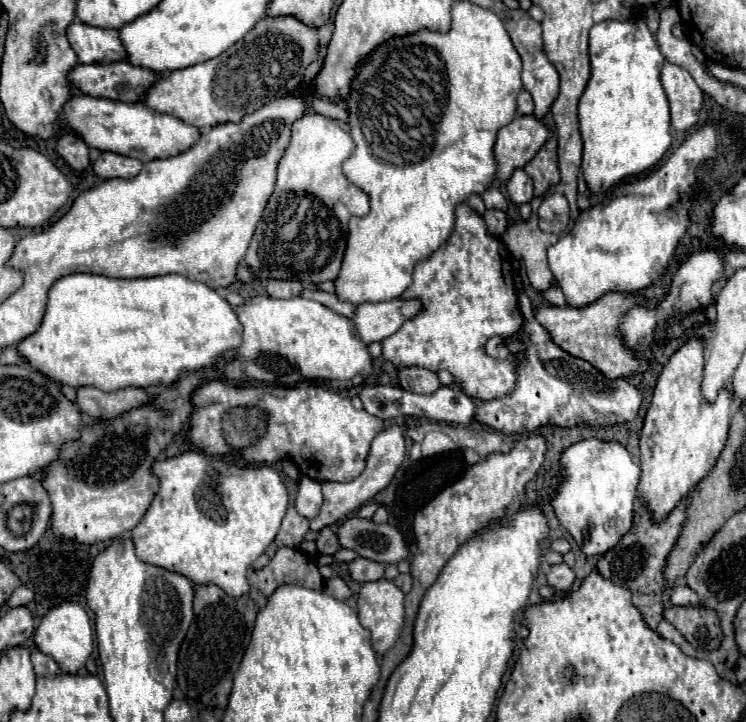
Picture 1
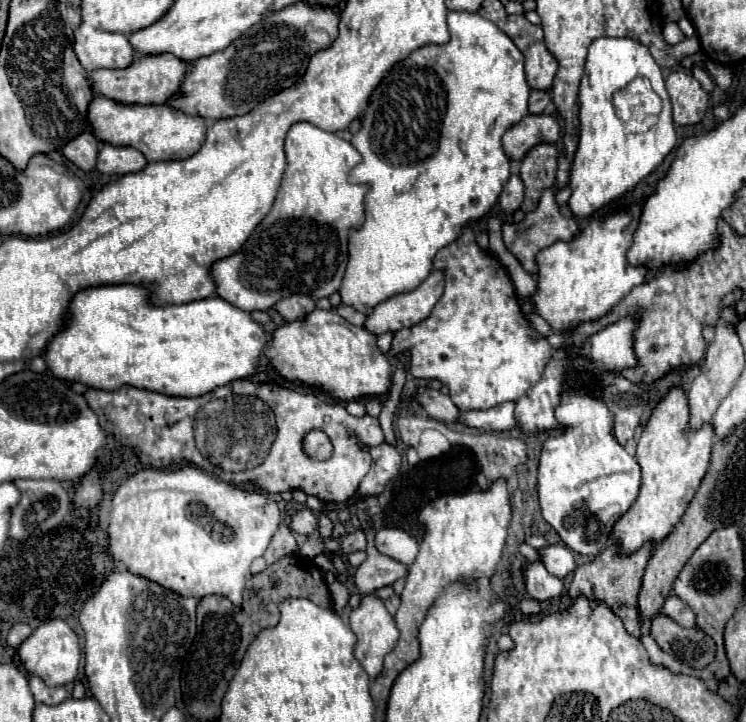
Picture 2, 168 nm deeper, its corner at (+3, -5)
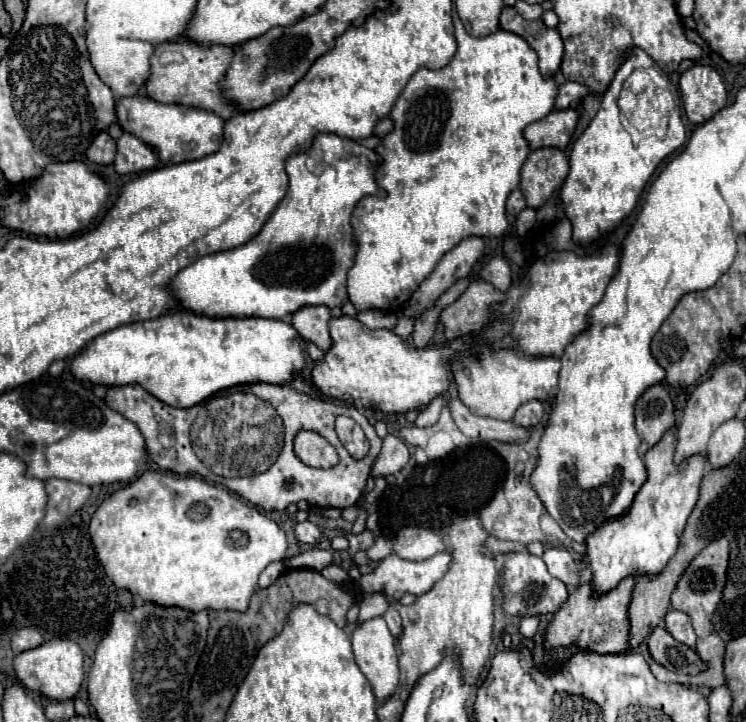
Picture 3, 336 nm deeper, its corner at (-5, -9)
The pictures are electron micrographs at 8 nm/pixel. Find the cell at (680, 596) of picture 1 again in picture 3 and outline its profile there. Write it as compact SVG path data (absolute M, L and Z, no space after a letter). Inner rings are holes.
M669 610L665 616L665 630L681 644L695 648L695 630L691 626L691 620L685 612Z

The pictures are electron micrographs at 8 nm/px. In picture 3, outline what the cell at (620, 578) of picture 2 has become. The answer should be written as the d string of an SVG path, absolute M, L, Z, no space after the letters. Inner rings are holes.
M625 578L619 582L617 588L613 588L607 594L593 596L593 590L589 584L579 586L567 602L559 608L559 612L553 616L553 620L545 628L545 640L543 646L547 650L575 644L581 650L591 650L597 654L621 654L627 650L627 636L629 636L629 620L627 620L627 608L631 600L631 590L635 586L635 578Z

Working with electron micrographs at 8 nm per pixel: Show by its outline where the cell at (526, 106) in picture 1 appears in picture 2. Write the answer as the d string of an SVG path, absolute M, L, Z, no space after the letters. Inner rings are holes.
M533 90L531 96L529 96L529 112L531 114L541 114L543 108L549 104L549 100L551 100L549 92L537 92L537 90Z

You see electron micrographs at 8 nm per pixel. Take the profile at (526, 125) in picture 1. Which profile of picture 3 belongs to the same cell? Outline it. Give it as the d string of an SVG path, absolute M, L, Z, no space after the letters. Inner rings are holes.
M573 108L553 110L545 118L529 124L525 128L525 138L529 140L531 150L543 146L555 146L559 150L565 150L575 132L577 120L579 112Z

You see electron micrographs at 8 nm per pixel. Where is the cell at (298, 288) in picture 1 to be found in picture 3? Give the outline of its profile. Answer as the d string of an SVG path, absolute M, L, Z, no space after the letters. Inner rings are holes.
M303 306L291 316L291 324L297 328L297 332L323 352L327 352L333 344L329 336L329 320L331 312L325 306Z

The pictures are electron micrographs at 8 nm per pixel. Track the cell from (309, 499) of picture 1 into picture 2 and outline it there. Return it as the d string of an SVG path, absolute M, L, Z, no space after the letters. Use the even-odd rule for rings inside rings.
M303 508L303 510L295 512L291 520L293 520L293 522L291 522L291 530L297 532L297 534L309 536L309 534L313 534L315 528L317 528L317 518L315 518L315 514L313 514L309 508Z

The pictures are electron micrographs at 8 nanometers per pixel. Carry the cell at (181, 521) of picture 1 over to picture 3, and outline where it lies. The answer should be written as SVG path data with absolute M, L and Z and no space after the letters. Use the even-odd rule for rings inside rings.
M147 470L135 482L131 482L129 486L117 490L109 498L105 498L101 502L101 506L95 510L95 514L91 516L89 536L91 536L91 542L93 542L95 554L101 562L101 566L105 568L105 574L113 580L113 584L117 584L117 588L127 590L133 596L139 596L143 602L153 600L153 604L179 606L179 608L185 608L189 612L201 612L201 610L209 610L209 608L211 610L239 610L239 612L245 612L245 608L249 606L249 598L253 596L253 592L257 588L259 574L265 570L265 566L269 562L283 560L285 550L287 550L287 540L285 540L283 530L273 520L263 516L257 508L253 508L251 504L239 500L239 496L209 484L199 476L167 476L167 472L155 472L155 470Z

